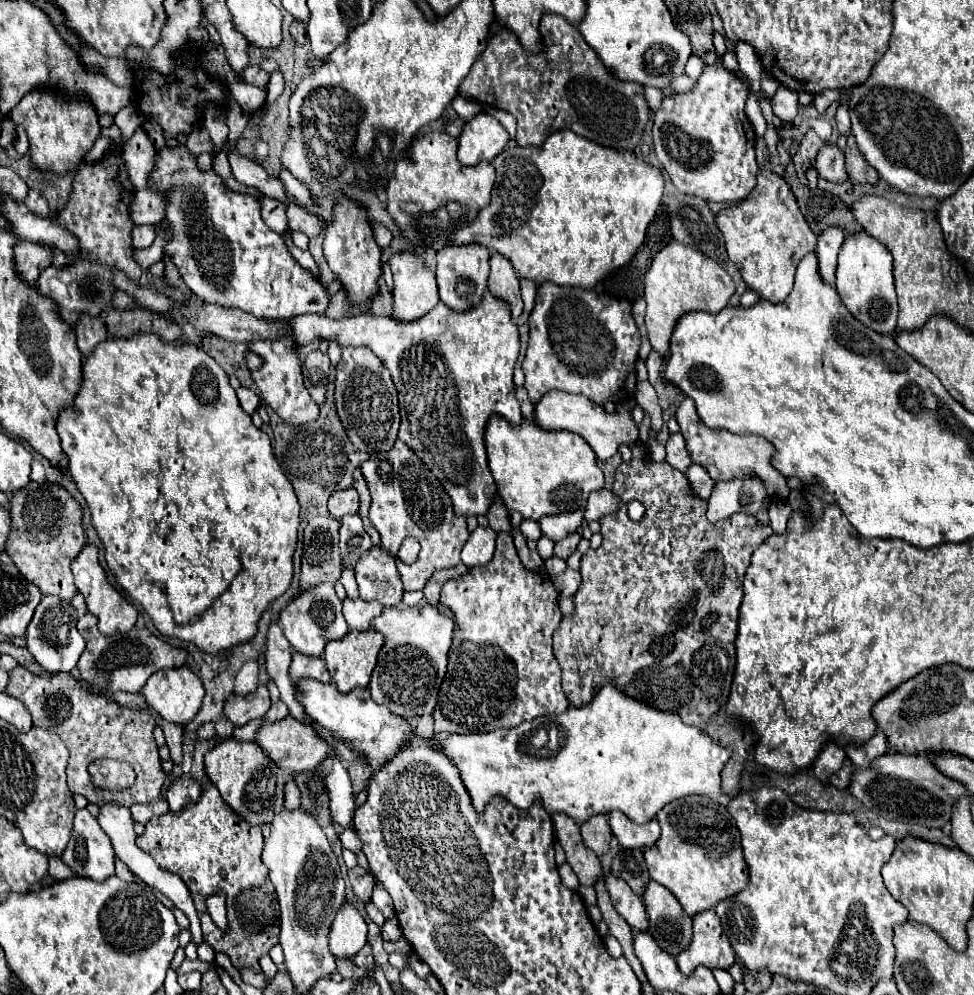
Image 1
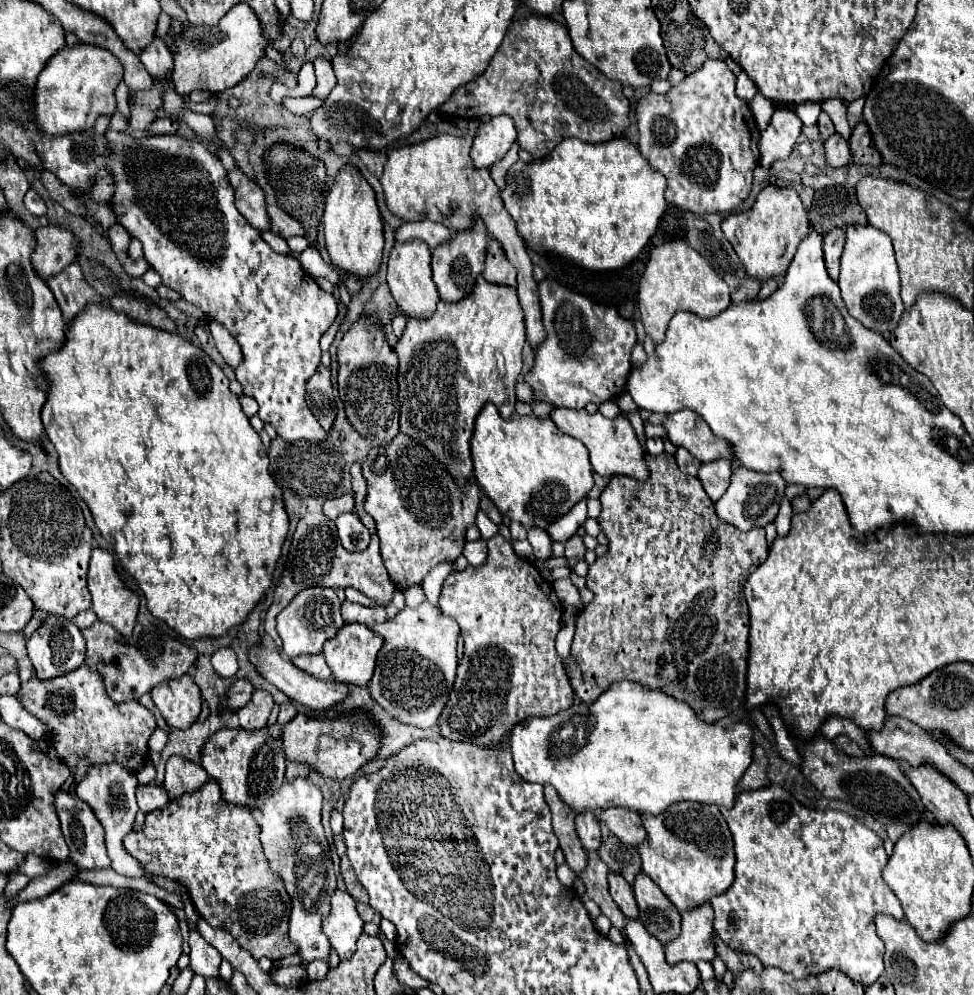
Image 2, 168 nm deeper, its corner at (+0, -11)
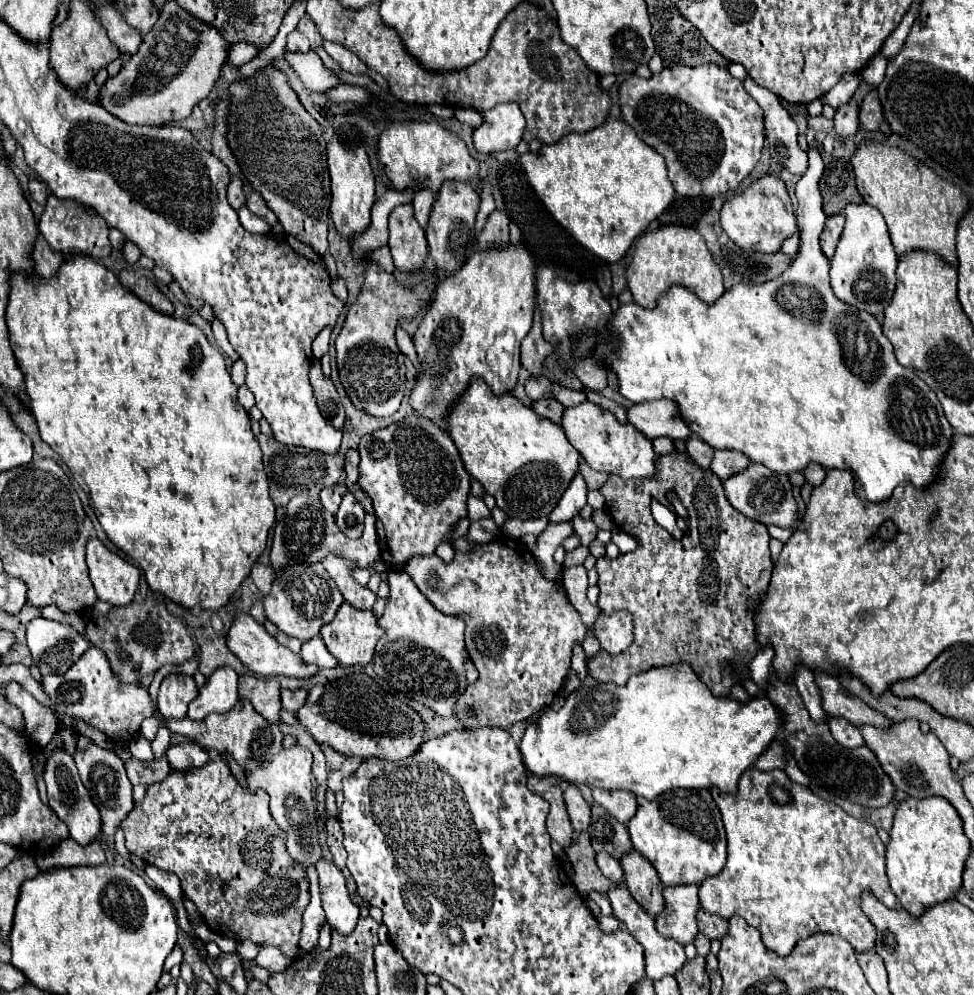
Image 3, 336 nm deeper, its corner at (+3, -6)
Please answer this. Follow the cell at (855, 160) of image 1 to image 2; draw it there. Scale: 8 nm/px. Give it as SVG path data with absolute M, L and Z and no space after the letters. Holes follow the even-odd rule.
M860 119L854 125L852 137L850 137L850 151L852 151L852 161L854 163L870 163L870 165L880 165L882 155L876 151L876 145L872 141L872 133L868 131L868 125L864 119Z

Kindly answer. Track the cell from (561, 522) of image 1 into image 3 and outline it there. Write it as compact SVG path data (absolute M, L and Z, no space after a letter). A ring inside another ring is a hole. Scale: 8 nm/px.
M577 474L569 488L565 490L563 498L559 500L559 504L555 506L555 510L551 512L549 516L549 522L553 524L559 524L559 522L571 522L579 512L581 508L587 504L587 486L585 486L585 480L581 474Z

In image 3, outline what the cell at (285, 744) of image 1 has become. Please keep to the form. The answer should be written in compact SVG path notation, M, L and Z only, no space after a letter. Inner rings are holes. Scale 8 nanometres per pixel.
M353 672L353 674L339 678L327 686L313 686L309 690L305 704L297 712L297 720L307 728L307 732L315 738L317 744L325 744L339 754L355 756L361 760L371 758L371 756L383 758L383 760L409 758L411 754L415 754L415 750L419 748L419 744L423 742L423 736L425 736L425 726L423 726L419 714L409 704L405 704L403 698L387 692L381 686L381 682L369 678L363 672Z

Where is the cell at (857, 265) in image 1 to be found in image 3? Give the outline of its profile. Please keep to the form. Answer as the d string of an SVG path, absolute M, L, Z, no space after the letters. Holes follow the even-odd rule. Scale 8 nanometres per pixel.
M849 204L845 208L845 230L831 260L831 288L839 300L873 316L889 306L897 284L897 254L893 250L887 224L879 210L869 204Z

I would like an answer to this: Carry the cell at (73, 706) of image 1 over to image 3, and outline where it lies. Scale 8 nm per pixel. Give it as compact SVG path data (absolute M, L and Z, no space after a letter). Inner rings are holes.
M93 646L65 674L43 676L41 686L45 694L51 698L53 714L57 716L63 728L75 730L73 722L81 720L89 724L91 728L107 734L109 740L121 742L123 746L127 746L133 740L133 736L141 728L141 722L153 716L153 704L151 704L147 690L137 684L125 686L117 682L117 678L113 678L109 670L109 662L105 654L101 654L101 650Z

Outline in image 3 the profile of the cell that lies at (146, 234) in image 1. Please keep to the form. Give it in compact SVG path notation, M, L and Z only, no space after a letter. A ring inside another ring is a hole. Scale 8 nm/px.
M123 240L123 246L121 246L121 254L123 254L123 258L125 258L125 262L129 262L129 264L135 264L137 260L139 260L139 256L141 256L141 250L131 242L131 240Z

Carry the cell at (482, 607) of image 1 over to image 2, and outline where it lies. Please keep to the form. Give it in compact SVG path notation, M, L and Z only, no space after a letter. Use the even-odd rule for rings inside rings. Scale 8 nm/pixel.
M496 535L488 541L488 561L480 567L468 565L464 571L454 571L442 585L438 599L440 611L458 621L464 637L464 659L458 665L458 675L450 699L440 715L440 733L452 741L470 741L480 747L494 747L526 717L550 717L566 711L574 703L574 693L568 683L562 657L554 649L556 635L562 627L562 605L552 583L546 581L532 561L520 559L510 541Z

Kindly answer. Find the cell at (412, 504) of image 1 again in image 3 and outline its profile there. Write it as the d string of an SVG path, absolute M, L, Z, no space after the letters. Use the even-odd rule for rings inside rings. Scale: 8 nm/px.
M409 414L401 422L361 438L359 454L359 486L373 500L381 560L385 562L387 570L399 572L413 556L431 556L441 542L453 544L453 532L457 528L457 522L467 516L471 476L467 474L459 450L455 448L447 432L433 426L427 418Z

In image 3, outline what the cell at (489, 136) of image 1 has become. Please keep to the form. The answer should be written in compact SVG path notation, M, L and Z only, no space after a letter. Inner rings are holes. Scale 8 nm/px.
M507 102L487 110L483 122L475 128L473 144L479 154L495 154L501 150L511 150L521 142L525 130L525 118L515 102Z

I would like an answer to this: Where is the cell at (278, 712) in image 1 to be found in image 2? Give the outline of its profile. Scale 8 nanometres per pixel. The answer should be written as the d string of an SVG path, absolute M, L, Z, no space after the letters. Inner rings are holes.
M284 703L284 705L280 705L278 723L280 723L280 725L286 725L296 713L298 713L298 711L296 711L296 705L294 705L294 703Z

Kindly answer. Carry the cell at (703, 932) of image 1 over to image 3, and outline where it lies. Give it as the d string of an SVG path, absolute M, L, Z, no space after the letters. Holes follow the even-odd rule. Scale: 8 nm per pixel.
M683 884L675 888L665 888L665 912L657 920L657 930L663 938L671 938L679 944L693 944L699 930L697 930L697 912L699 904L699 886L697 884Z

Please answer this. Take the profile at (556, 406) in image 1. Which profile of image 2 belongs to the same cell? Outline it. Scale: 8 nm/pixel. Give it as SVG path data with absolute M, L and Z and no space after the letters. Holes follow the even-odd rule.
M554 409L550 419L556 423L556 427L562 433L566 433L574 439L580 439L586 445L590 459L592 459L592 469L598 475L604 475L604 477L626 475L626 477L632 477L636 481L648 479L650 471L648 471L648 465L644 463L642 443L636 437L630 421L624 415L620 415L616 419L606 419L602 413L590 415L586 409L580 409L580 411L576 411L576 409Z

